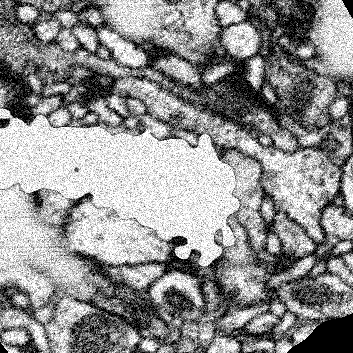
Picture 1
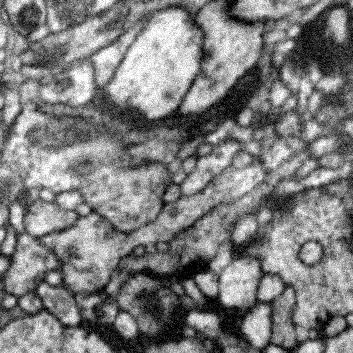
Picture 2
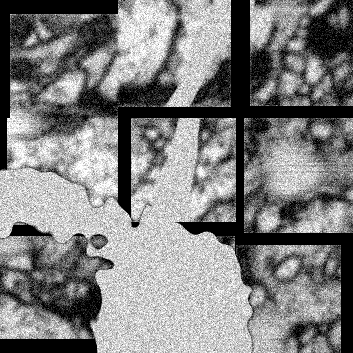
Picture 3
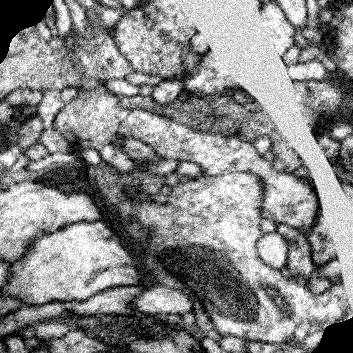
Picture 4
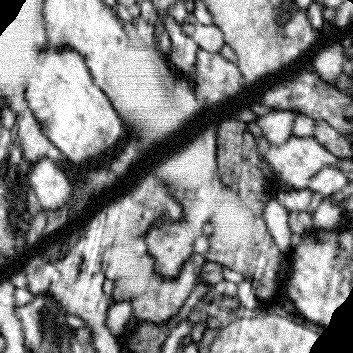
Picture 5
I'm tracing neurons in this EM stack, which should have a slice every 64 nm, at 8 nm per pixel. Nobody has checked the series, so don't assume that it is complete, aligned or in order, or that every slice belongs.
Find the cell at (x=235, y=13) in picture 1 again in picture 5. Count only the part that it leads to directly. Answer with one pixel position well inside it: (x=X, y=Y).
(x=305, y=125)

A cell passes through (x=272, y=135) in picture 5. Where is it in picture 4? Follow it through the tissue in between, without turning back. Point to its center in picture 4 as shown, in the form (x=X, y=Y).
(x=191, y=59)

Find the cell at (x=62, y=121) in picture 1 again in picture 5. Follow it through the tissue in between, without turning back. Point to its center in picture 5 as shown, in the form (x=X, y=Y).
(x=183, y=55)

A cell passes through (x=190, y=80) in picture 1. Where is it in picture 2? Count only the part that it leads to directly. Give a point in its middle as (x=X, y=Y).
(x=244, y=232)

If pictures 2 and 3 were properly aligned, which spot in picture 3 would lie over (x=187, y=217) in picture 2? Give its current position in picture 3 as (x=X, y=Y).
(x=196, y=206)

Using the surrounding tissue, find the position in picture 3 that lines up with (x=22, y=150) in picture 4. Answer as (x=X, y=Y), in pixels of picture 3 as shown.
(x=304, y=51)

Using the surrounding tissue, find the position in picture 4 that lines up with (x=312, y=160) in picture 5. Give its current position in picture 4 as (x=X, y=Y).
(x=276, y=13)

